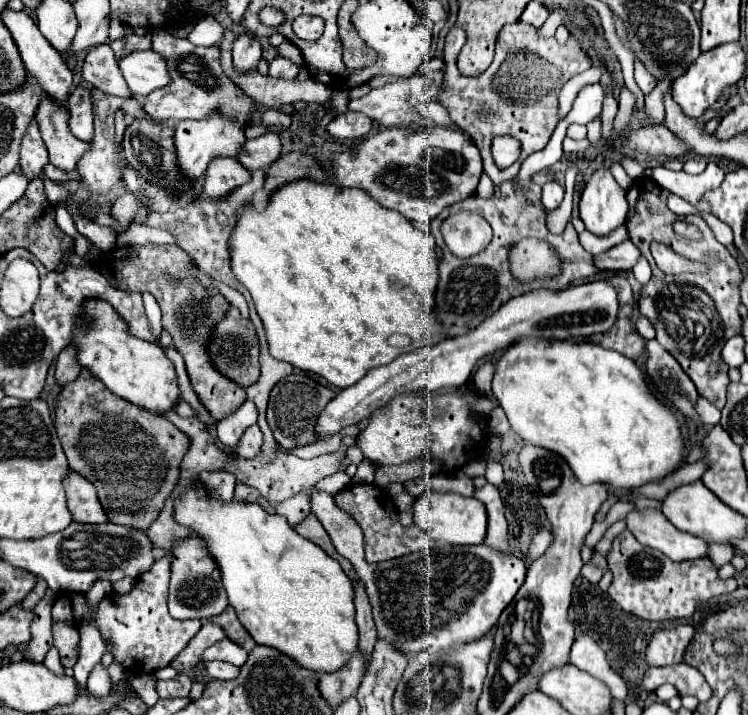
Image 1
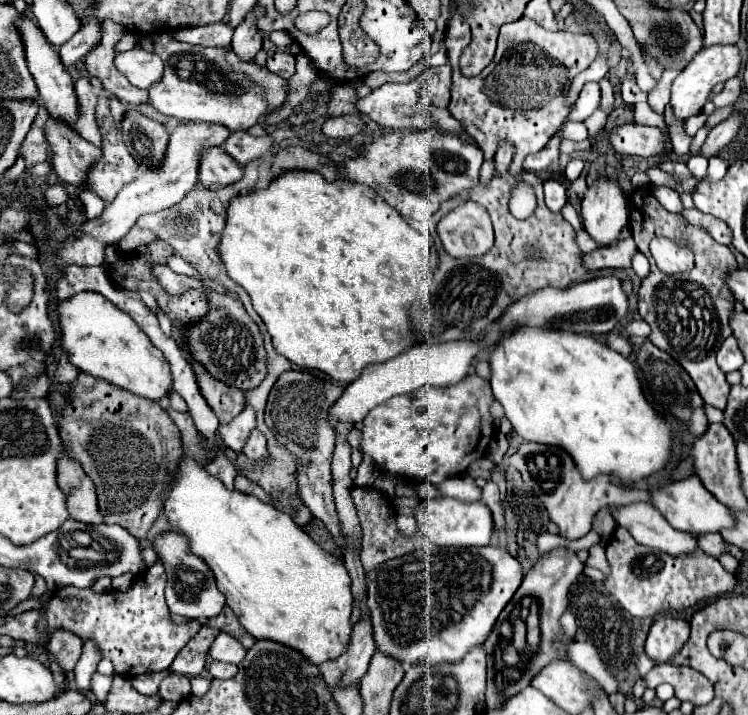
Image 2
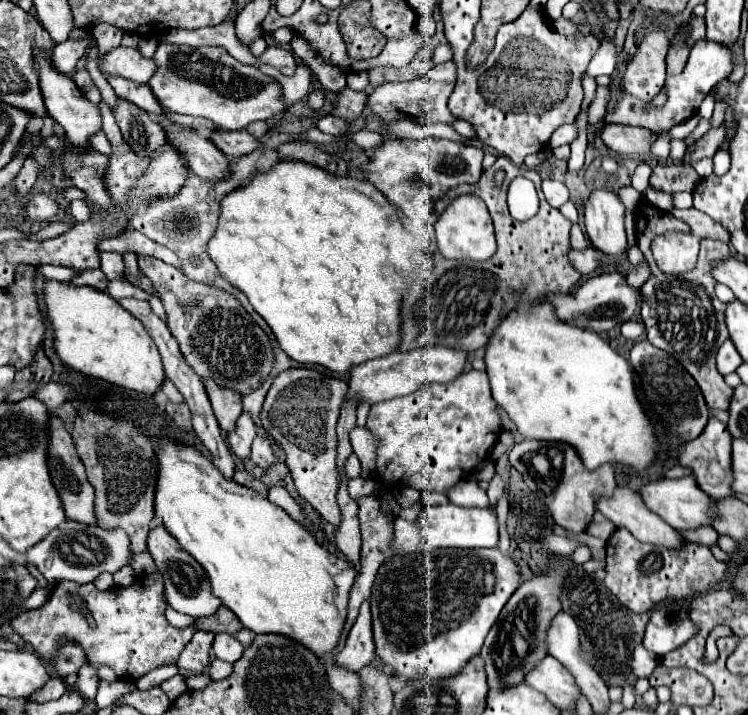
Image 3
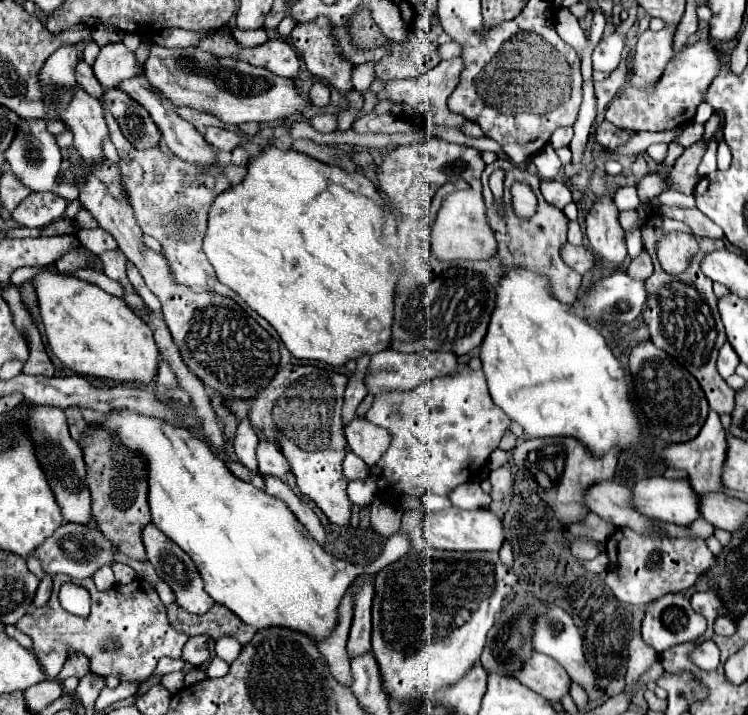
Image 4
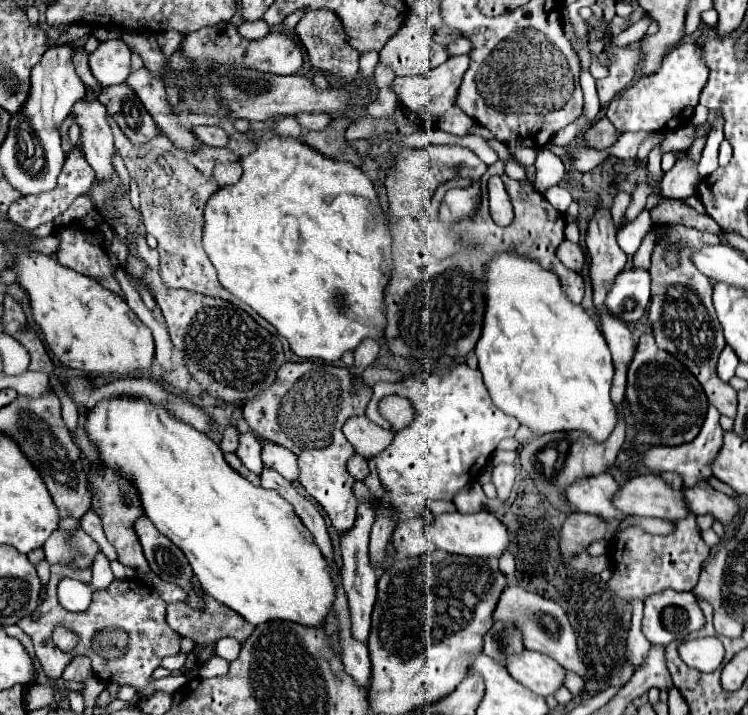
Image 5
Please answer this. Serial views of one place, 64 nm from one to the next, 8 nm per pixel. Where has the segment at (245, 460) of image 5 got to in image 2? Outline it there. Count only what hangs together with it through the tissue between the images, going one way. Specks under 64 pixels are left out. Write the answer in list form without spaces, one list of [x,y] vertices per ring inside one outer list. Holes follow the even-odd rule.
[[[246,404],[246,408],[232,422],[218,428],[218,434],[224,440],[224,444],[238,454],[238,452],[242,452],[244,440],[248,438],[248,432],[254,426],[256,426],[256,412],[252,406]]]

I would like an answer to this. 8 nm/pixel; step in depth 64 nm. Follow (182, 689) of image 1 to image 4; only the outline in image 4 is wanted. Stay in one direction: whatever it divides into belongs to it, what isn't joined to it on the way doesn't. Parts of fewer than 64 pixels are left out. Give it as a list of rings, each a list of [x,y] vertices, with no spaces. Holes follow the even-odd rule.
[[[174,672],[174,674],[166,674],[160,684],[170,692],[170,694],[176,694],[184,688],[184,674],[182,672]]]

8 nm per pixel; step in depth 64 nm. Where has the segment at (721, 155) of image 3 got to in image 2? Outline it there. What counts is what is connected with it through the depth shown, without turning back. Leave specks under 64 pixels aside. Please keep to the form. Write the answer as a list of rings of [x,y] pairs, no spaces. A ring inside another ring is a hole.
[[[712,156],[710,158],[710,166],[708,166],[708,174],[702,178],[702,180],[708,180],[708,182],[718,182],[724,178],[728,170],[728,164],[720,158],[720,156]]]

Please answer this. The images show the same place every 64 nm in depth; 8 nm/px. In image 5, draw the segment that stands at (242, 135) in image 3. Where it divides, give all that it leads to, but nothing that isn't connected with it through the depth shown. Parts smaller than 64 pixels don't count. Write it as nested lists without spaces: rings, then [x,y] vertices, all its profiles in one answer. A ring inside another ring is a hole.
[[[196,126],[192,128],[192,132],[196,134],[196,138],[206,144],[206,146],[218,146],[218,148],[226,148],[226,144],[230,142],[228,134],[218,128],[218,126]]]

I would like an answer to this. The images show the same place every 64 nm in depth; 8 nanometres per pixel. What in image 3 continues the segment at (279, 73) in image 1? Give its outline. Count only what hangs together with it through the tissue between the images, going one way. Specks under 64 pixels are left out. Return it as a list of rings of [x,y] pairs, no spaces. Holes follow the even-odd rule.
[[[270,46],[258,60],[274,66],[284,76],[292,76],[294,70],[296,70],[296,58],[294,58],[294,54],[290,50],[286,50],[286,48],[280,48],[280,46]]]

